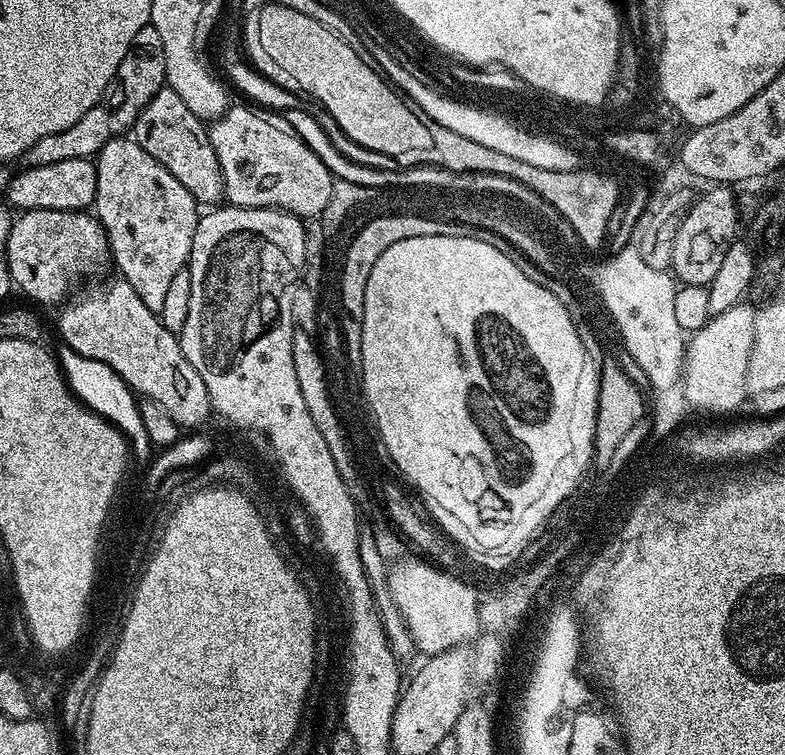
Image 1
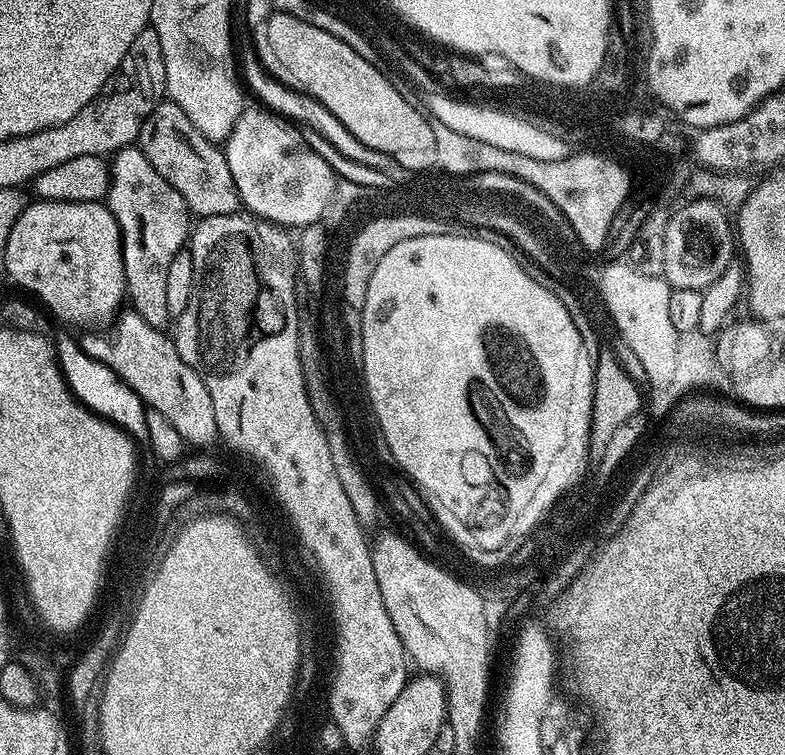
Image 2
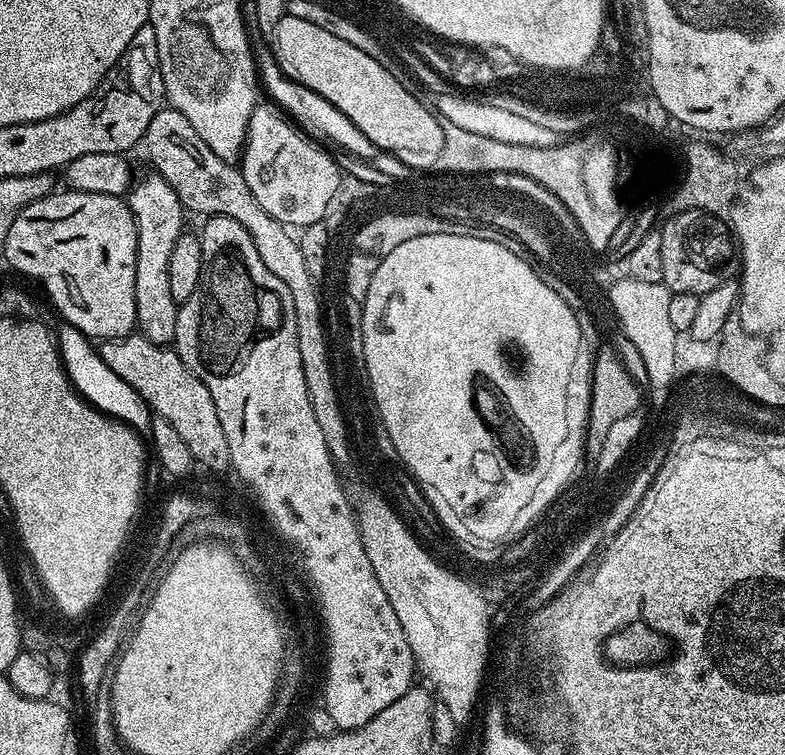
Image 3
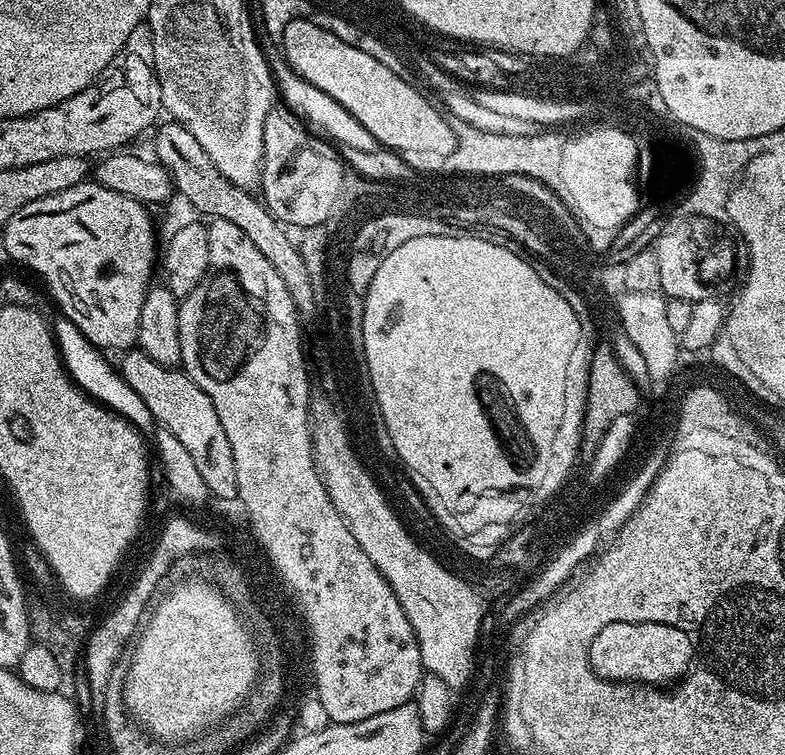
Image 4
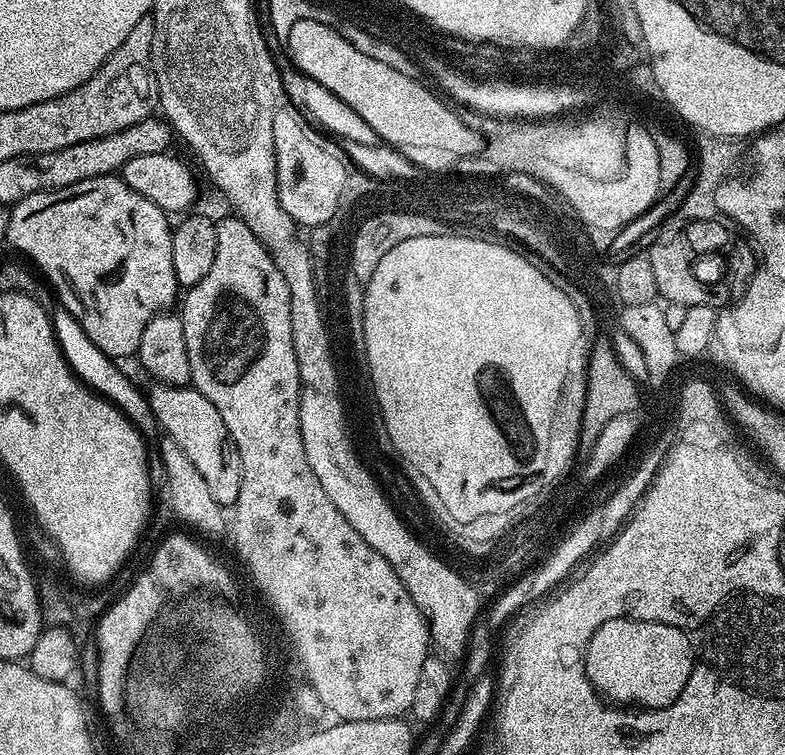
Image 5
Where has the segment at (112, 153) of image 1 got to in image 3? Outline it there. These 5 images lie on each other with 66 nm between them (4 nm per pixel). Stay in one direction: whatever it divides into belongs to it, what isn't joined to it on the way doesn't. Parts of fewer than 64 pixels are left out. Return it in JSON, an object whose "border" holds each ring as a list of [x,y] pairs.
{"border":[[[147,174],[133,183],[126,196],[128,209],[136,218],[136,269],[134,270],[134,306],[139,335],[155,344],[171,345],[176,338],[179,307],[170,294],[170,250],[185,231],[186,210],[180,205],[178,194],[160,176]]]}

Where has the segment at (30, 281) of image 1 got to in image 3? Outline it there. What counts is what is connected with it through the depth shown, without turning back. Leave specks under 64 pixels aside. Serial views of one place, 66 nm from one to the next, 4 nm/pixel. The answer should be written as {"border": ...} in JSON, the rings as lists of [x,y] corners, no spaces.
{"border":[[[53,190],[46,198],[26,206],[26,210],[19,212],[10,226],[10,234],[6,234],[6,242],[2,246],[2,252],[8,259],[8,264],[16,272],[37,280],[48,291],[54,307],[60,311],[60,320],[66,324],[73,324],[83,336],[93,342],[107,342],[121,340],[123,336],[133,335],[136,328],[136,307],[134,306],[134,270],[136,269],[136,247],[138,246],[138,234],[136,233],[136,218],[128,209],[127,203],[119,196],[110,194],[86,194],[71,190]]]}

